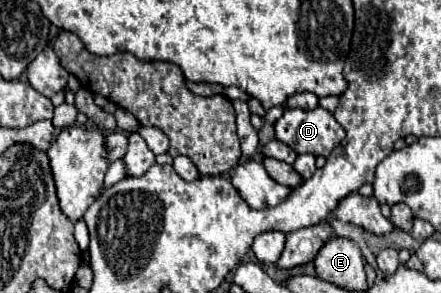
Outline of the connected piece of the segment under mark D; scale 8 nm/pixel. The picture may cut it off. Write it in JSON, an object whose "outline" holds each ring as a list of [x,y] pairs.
{"outline":[[[285,109],[275,123],[275,137],[289,143],[297,153],[327,157],[345,137],[345,129],[327,109]]]}

